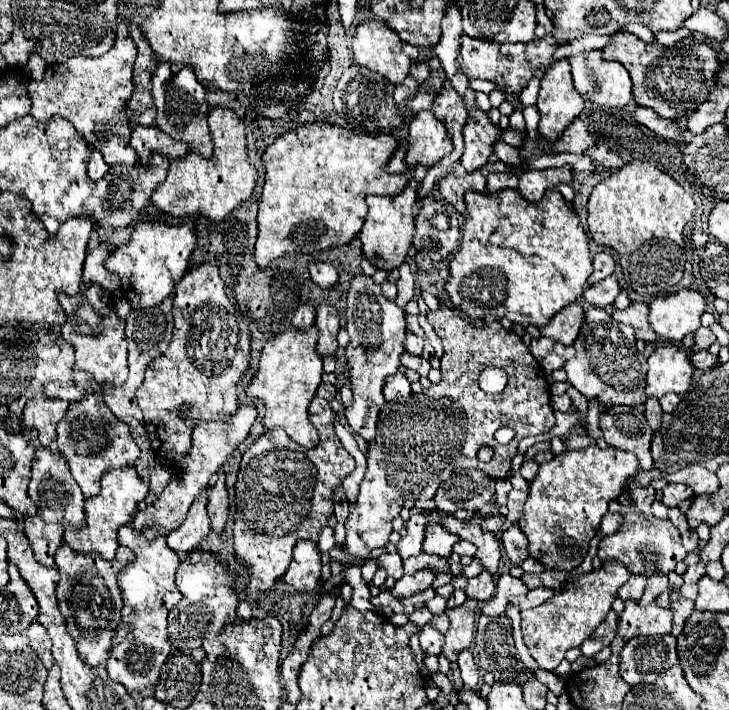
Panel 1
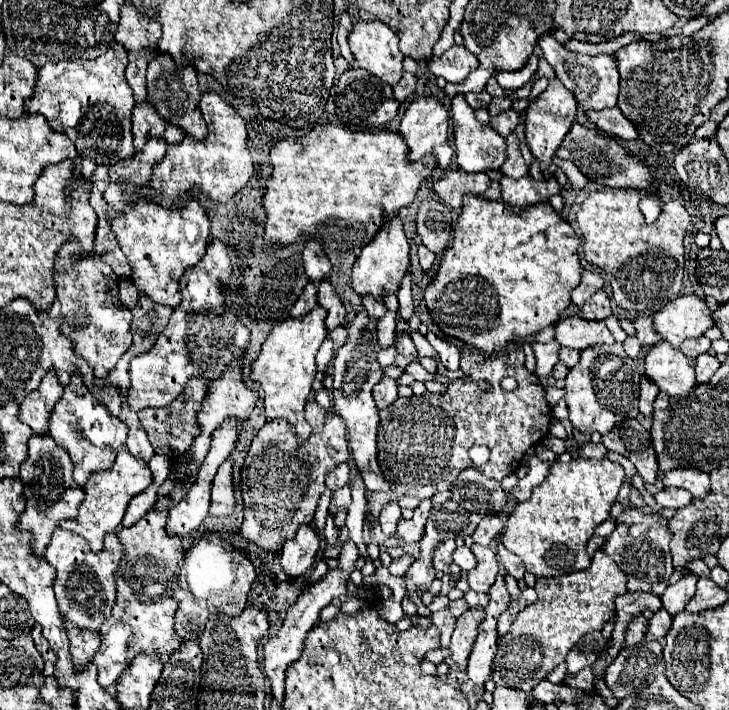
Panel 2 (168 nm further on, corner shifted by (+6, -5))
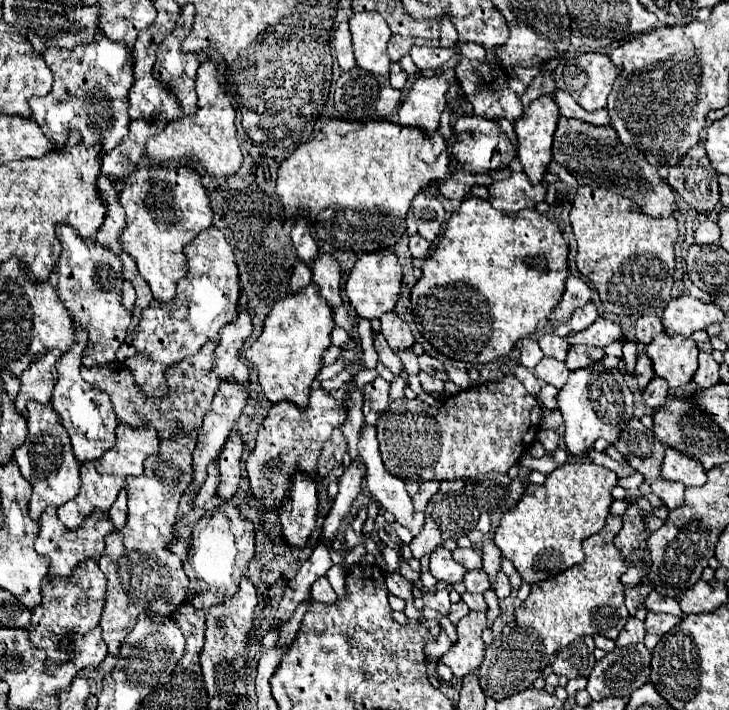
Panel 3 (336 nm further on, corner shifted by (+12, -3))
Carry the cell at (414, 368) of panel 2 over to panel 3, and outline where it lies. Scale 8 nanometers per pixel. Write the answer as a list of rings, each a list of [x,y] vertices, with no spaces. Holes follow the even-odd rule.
[[[420,372],[418,378],[420,378],[420,384],[422,384],[424,392],[442,392],[442,388],[444,388],[442,380],[438,380],[438,378],[434,378],[434,376],[426,374],[426,372]]]

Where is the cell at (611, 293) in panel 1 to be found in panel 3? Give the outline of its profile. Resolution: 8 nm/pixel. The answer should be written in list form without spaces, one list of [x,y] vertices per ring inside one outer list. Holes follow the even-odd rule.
[[[588,302],[586,306],[578,308],[578,310],[572,314],[572,318],[570,318],[566,324],[556,326],[552,332],[554,332],[554,335],[559,337],[566,337],[566,334],[570,334],[572,330],[580,332],[580,330],[588,328],[588,326],[590,326],[590,324],[592,324],[596,318],[598,318],[598,310],[596,310],[594,302]]]

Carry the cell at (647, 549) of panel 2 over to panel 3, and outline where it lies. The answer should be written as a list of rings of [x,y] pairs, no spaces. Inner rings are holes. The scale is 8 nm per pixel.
[[[636,502],[628,504],[622,516],[622,528],[614,536],[614,546],[620,550],[628,568],[628,572],[620,578],[624,588],[640,588],[644,584],[644,578],[648,578],[652,568],[652,556],[646,540],[660,526],[660,518],[640,510]]]

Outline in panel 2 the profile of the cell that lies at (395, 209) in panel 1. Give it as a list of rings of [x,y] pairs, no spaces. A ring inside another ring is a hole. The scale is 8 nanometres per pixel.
[[[392,216],[386,220],[386,226],[376,234],[376,238],[362,248],[358,260],[354,262],[354,268],[352,268],[354,292],[360,296],[374,296],[376,300],[384,300],[386,294],[394,294],[408,272],[408,266],[410,266],[408,254],[410,254],[410,244],[404,236],[402,220],[398,216]]]

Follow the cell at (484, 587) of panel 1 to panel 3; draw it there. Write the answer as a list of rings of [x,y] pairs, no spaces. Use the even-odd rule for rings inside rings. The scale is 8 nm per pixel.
[[[464,592],[462,594],[462,600],[468,604],[470,610],[486,610],[486,602],[484,602],[484,596],[482,594],[472,594],[472,592]]]

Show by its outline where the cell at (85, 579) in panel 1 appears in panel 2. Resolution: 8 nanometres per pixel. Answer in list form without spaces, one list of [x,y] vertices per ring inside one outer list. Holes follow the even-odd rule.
[[[56,528],[52,534],[50,544],[46,546],[44,558],[56,568],[56,580],[54,580],[54,592],[58,600],[60,614],[70,620],[72,624],[78,624],[80,628],[98,630],[102,622],[110,616],[114,600],[116,600],[116,584],[114,584],[114,570],[122,558],[122,542],[114,532],[106,534],[102,552],[94,554],[86,540],[74,532],[66,532],[64,528]]]

